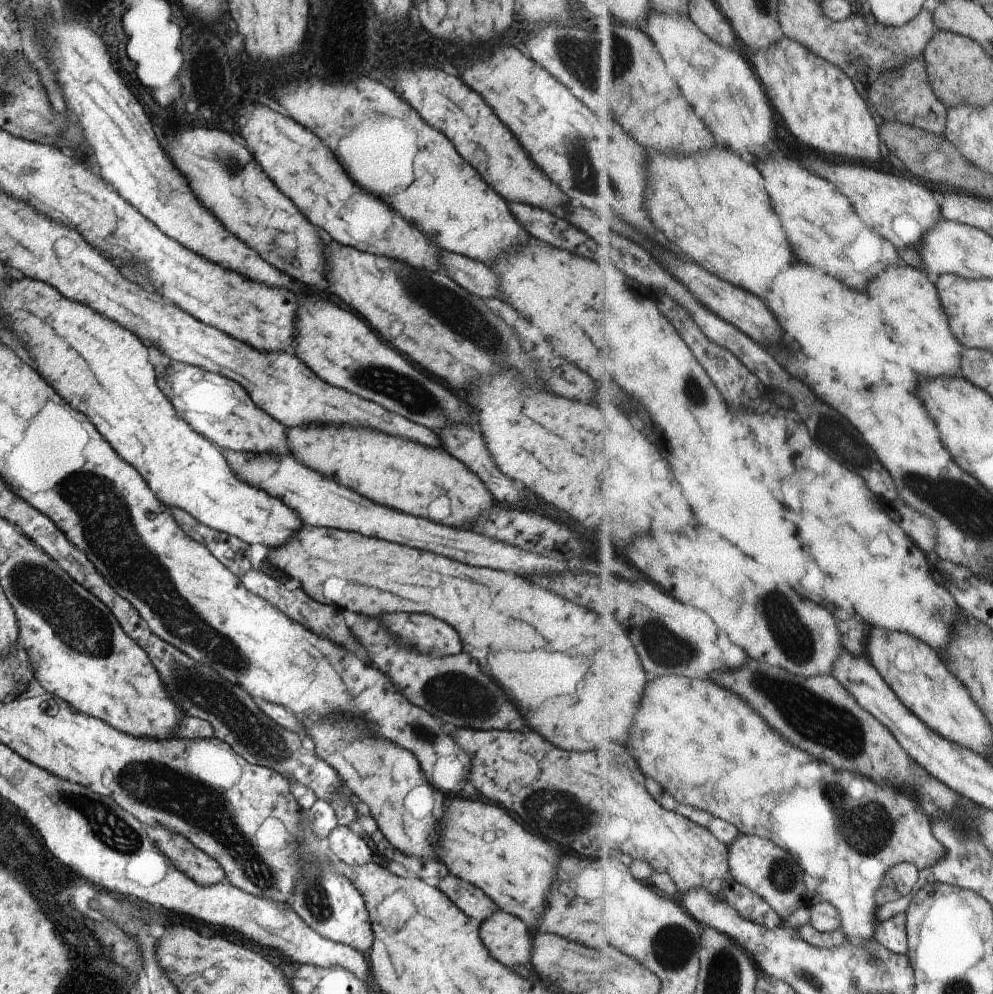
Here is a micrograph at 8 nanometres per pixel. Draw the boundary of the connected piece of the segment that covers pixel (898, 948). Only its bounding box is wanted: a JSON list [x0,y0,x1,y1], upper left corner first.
[875,913,911,955]

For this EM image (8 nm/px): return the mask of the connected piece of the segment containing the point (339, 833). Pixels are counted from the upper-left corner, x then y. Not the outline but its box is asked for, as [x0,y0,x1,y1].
[328,825,376,867]

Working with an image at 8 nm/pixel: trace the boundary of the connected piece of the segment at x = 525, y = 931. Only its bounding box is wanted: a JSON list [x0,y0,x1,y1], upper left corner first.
[479,909,533,969]

